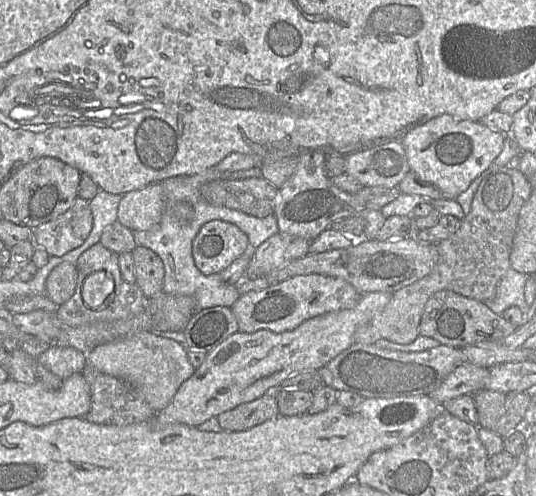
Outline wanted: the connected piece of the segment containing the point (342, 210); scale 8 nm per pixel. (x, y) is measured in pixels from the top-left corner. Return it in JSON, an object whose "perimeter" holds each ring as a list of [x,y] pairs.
{"perimeter":[[[309,150],[298,156],[294,174],[278,189],[274,215],[278,221],[279,234],[304,238],[312,242],[322,231],[340,219],[361,217],[365,221],[363,237],[375,240],[386,218],[381,210],[367,208],[354,194],[335,186],[325,170],[325,154],[321,150]]]}

